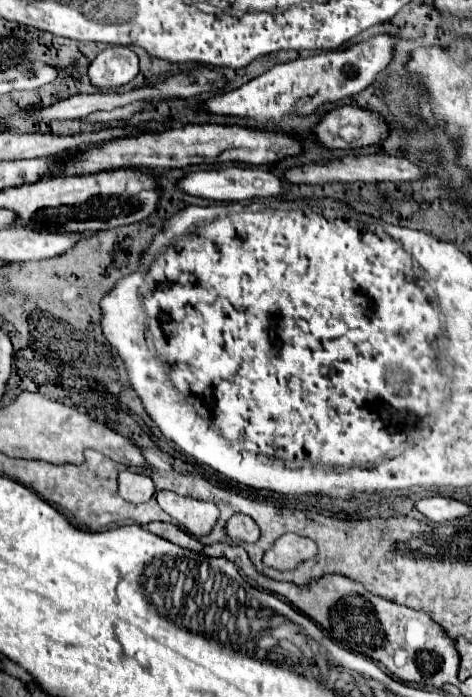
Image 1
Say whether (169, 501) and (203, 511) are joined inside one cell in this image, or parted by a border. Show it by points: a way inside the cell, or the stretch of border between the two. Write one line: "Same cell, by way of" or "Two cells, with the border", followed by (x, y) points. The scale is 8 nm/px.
Same cell, by way of (185, 508)

